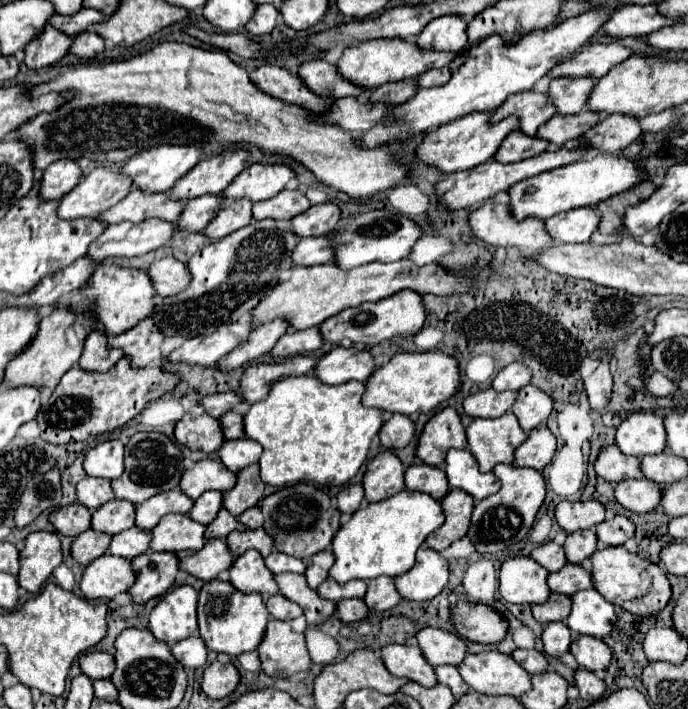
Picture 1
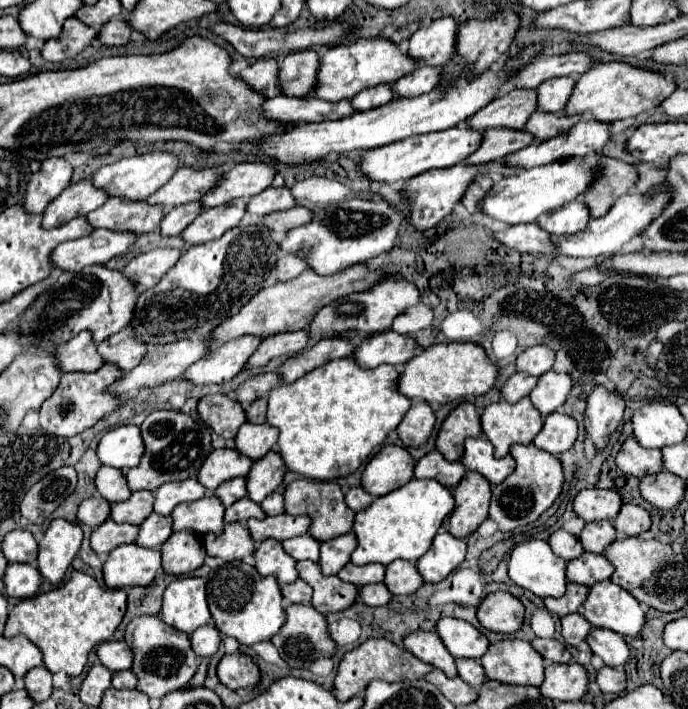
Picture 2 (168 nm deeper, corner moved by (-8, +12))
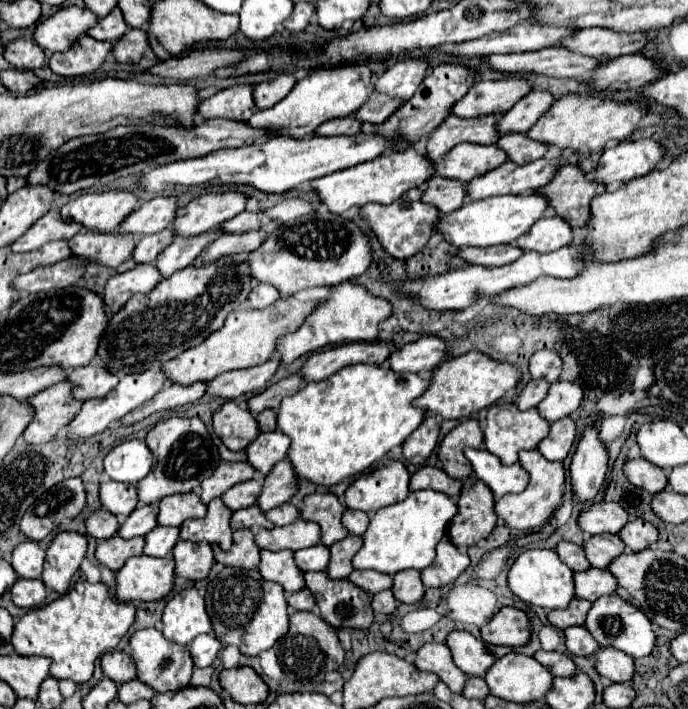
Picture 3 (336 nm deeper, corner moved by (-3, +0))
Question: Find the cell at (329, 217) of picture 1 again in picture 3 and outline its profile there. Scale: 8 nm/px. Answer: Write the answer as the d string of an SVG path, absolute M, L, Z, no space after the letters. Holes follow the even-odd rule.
M250 230L250 232L242 232L242 234L224 234L218 240L214 240L208 248L204 248L204 252L198 256L200 264L208 264L212 260L218 260L220 256L228 256L228 254L250 254L254 252L254 248L262 246L262 240L268 238L266 230Z

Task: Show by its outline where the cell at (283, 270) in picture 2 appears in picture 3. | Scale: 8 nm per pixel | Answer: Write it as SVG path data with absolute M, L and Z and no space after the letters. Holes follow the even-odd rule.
M262 282L262 284L258 284L258 286L250 292L248 298L250 298L250 302L252 302L254 308L266 308L266 306L274 304L274 302L280 298L280 292L278 292L272 284Z

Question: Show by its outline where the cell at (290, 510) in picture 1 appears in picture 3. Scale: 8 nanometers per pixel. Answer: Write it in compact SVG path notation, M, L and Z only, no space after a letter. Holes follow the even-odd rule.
M310 494L310 496L304 498L304 506L300 508L300 518L320 524L320 528L322 528L320 544L332 546L336 540L342 540L342 538L348 536L348 530L346 530L346 528L342 526L342 522L340 522L342 512L344 512L344 506L338 502L338 498L336 498L334 494Z

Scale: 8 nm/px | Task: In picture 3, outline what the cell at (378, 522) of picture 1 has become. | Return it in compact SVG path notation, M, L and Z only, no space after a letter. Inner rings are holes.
M430 490L410 492L406 500L380 508L370 518L370 526L362 536L364 544L360 552L352 558L354 568L362 568L362 570L370 568L390 576L410 568L424 570L430 562L434 562L434 556L436 556L434 548L444 536L444 530L454 518L456 510L458 508L454 500L450 500L442 492L430 492Z

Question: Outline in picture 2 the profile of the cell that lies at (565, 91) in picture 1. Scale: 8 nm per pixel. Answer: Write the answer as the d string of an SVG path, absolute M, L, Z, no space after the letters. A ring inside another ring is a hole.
M551 78L537 88L537 108L551 114L561 114L569 96L571 88L575 86L575 80L571 78Z

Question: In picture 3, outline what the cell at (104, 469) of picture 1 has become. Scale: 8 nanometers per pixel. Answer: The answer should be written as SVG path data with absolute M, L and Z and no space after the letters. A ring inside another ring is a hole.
M126 440L114 446L104 458L104 472L118 482L136 484L152 468L152 454L140 440Z

